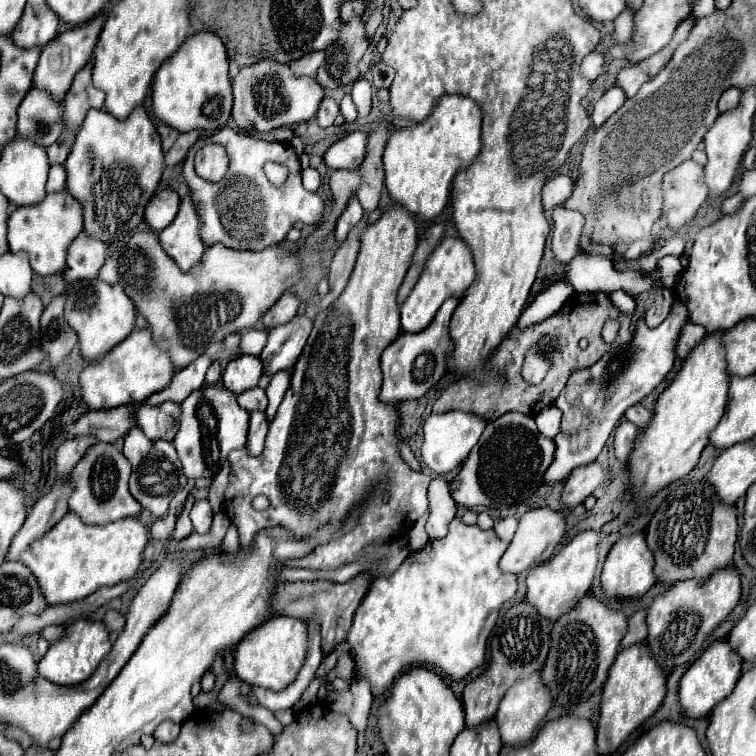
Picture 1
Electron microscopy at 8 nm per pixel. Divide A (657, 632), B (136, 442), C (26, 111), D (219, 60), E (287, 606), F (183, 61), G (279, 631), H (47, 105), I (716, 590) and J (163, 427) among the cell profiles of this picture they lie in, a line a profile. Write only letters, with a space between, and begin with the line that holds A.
A I
B
C H
D F
E
G
J

